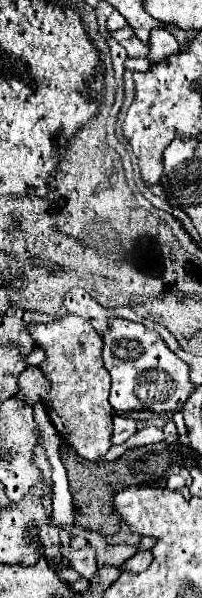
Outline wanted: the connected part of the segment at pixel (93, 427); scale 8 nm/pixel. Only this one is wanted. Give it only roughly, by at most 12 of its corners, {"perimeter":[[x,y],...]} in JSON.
{"perimeter":[[65,315],[25,329],[57,433],[83,459],[111,447],[101,335]]}

